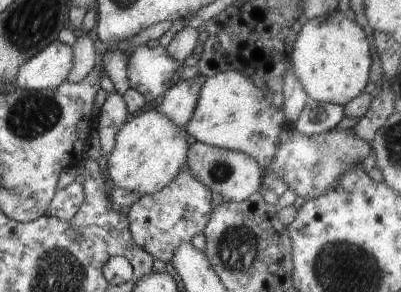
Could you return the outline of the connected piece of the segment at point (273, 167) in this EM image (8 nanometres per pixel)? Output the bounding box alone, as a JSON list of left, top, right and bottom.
[265,128,373,199]

